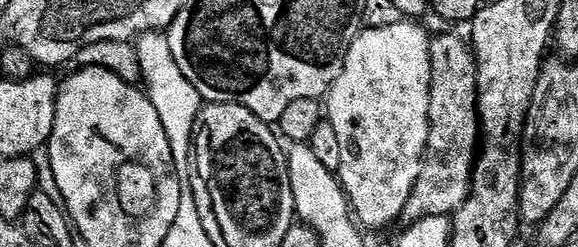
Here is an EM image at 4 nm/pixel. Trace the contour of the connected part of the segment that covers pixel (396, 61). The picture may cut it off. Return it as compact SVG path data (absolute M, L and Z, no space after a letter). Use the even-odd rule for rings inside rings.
M400 20L404 22L392 22L389 26L376 26L373 30L361 29L360 34L352 41L350 52L346 56L346 64L338 76L338 80L332 85L332 89L326 95L326 118L332 123L334 132L338 132L338 144L342 144L342 156L340 157L340 169L338 177L349 201L355 217L361 227L369 226L372 230L380 230L391 222L400 222L404 217L404 209L410 200L412 193L416 191L416 182L420 179L420 171L426 165L428 148L428 117L430 116L430 80L432 69L430 68L430 52L432 44L430 34L427 34L420 26L415 26L415 21Z

